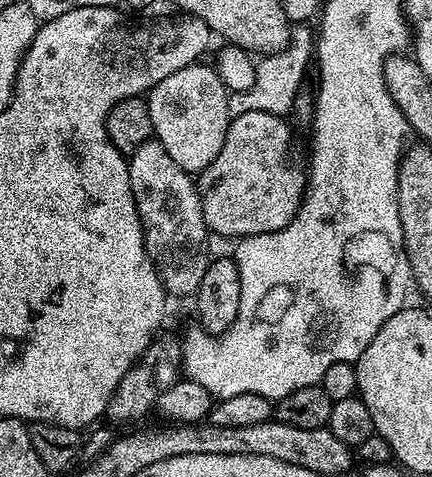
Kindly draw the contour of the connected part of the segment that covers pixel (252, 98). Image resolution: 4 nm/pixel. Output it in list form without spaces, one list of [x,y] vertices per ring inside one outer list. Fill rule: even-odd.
[[[293,24],[290,31],[289,45],[280,53],[263,56],[255,64],[256,81],[253,83],[252,89],[233,91],[228,97],[228,111],[231,118],[239,116],[243,113],[252,112],[266,112],[273,115],[287,116],[288,111],[295,108],[297,104],[297,98],[301,94],[301,85],[304,81],[306,71],[308,69],[308,63],[312,61],[312,54],[314,51],[314,31],[309,24]]]

